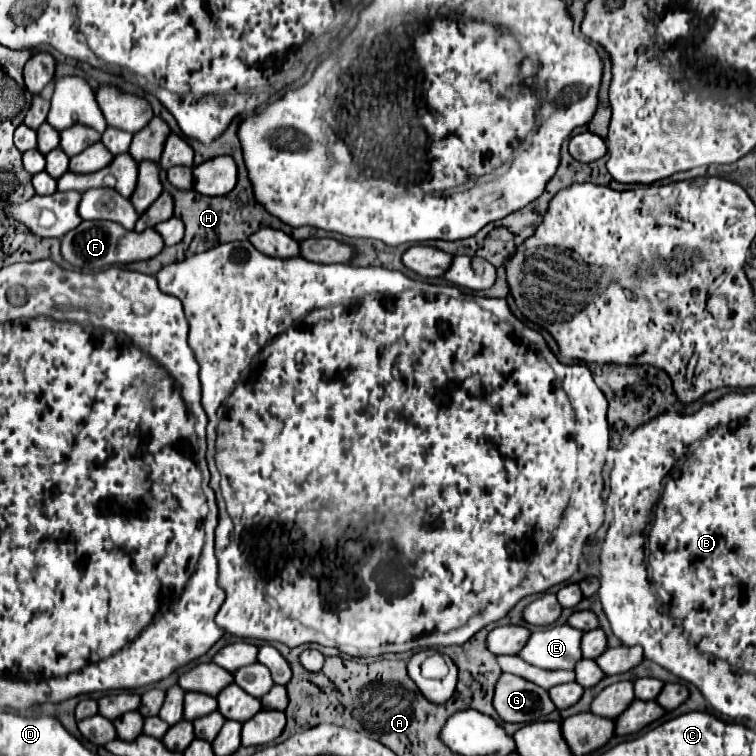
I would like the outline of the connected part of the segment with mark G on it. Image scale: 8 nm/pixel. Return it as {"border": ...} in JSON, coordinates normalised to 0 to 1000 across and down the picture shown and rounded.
{"border":[[[661,892],[651,931],[667,955],[683,958],[709,955],[735,937],[720,910],[680,892]]]}

